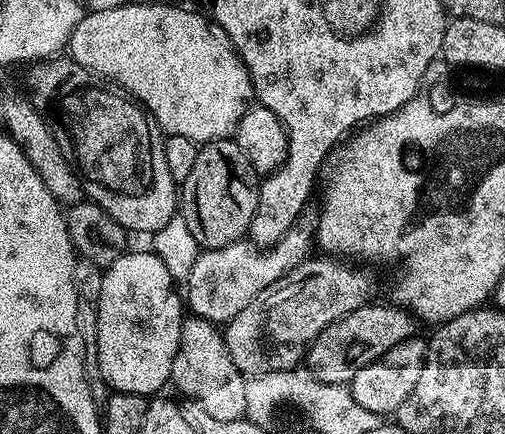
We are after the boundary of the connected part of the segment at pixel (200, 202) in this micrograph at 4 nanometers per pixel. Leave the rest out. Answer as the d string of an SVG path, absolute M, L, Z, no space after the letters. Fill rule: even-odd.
M235 139L210 140L196 150L194 166L178 192L178 212L201 249L221 248L245 239L258 206L260 180Z

